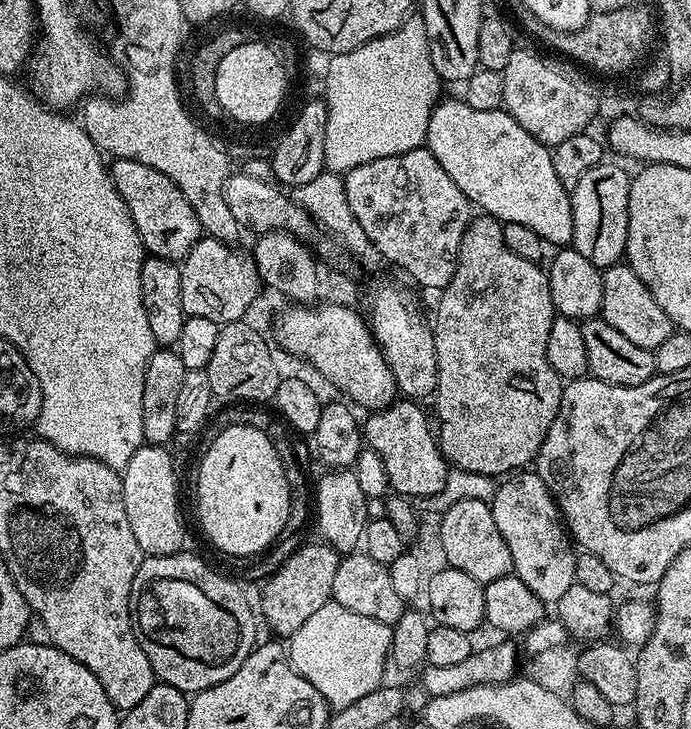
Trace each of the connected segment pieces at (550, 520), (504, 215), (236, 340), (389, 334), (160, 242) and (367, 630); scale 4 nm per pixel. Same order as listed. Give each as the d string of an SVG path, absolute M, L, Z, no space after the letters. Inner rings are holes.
M534 470L513 473L501 484L490 503L494 522L510 547L513 571L541 601L555 604L575 583L577 558L556 500Z
M462 98L441 99L432 110L426 147L481 213L504 224L519 222L541 236L545 245L571 245L572 197L554 174L549 145L526 134L509 112L474 110Z
M244 320L220 325L218 342L214 345L214 354L210 354L206 371L210 378L210 390L217 401L236 400L232 402L247 402L252 406L259 405L259 400L271 401L282 379L263 334Z
M380 284L372 292L372 335L384 351L386 362L396 379L396 387L407 399L423 401L423 396L431 397L436 390L436 347L430 335L429 321L424 321L420 304L404 288L396 284Z
M113 159L110 171L122 202L126 202L126 210L130 210L130 218L134 218L134 226L142 238L145 253L183 261L184 256L190 254L193 246L202 239L202 229L198 214L194 214L194 206L186 202L182 190L178 190L178 186L174 186L166 174L150 166L142 166L142 162Z
M330 602L306 618L287 644L286 656L293 672L314 686L329 709L335 710L350 706L350 702L358 702L370 690L381 687L384 663L389 663L392 650L392 625L366 618L366 614L354 614L346 606Z

